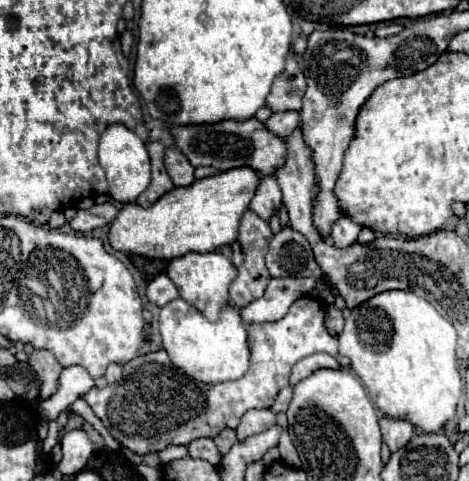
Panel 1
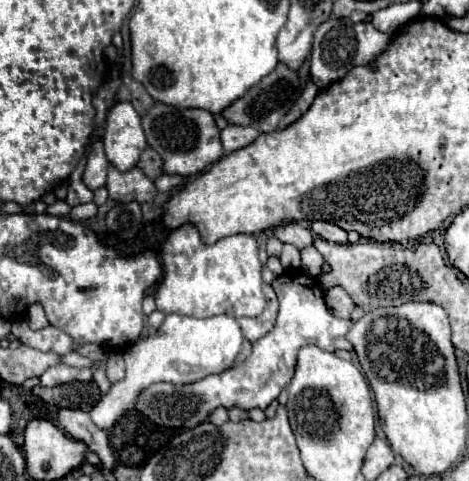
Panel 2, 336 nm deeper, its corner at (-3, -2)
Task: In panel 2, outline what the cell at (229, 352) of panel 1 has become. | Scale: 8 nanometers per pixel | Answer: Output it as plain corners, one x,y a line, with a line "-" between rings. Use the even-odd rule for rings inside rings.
167,314
159,330
135,342
123,356
127,364
127,374
121,382
113,384
109,394
103,396
97,406
89,412
93,424
101,430
113,428
127,408
135,402
139,390
155,382
171,384
191,384
209,374
219,374
229,370
239,356
243,346
243,334
235,318
231,316
209,316
209,318
189,318
181,314

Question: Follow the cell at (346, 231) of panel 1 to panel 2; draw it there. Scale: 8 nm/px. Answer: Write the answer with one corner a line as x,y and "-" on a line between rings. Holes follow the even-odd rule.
313,222
313,234
335,244
347,244
347,232
331,222

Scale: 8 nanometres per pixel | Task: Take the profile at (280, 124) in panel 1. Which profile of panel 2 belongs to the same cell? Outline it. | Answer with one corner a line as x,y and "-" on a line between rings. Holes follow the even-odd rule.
229,124
225,130
221,130
221,142
223,142
223,148
227,152
245,148
251,142
255,142
259,136
261,136
261,132
255,130
255,128
251,128
251,126
235,126
235,124

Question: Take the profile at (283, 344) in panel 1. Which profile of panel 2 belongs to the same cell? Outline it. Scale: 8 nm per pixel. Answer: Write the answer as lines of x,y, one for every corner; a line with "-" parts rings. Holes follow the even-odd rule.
285,272
271,286
279,298
277,322
269,334
265,334
253,344
253,354
245,362
193,384
183,386
175,386
169,382
151,384
149,388
139,392
135,410
155,426
185,430
191,430
207,422
209,414
221,406
227,410
233,406
241,410
253,408
265,410
279,396
279,392
291,382
295,374
299,348
319,346
327,352
335,352
341,348
353,350
353,346
345,340
345,334
349,332
353,322
335,318
331,314
331,310
325,304
323,290
313,278
305,276
303,272

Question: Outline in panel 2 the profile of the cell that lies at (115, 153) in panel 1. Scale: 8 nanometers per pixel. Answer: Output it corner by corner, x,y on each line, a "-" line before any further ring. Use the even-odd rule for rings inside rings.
117,102
109,110
103,146
109,164
121,172
131,170
139,162
143,150
147,148
147,140
141,128
141,118
131,102

